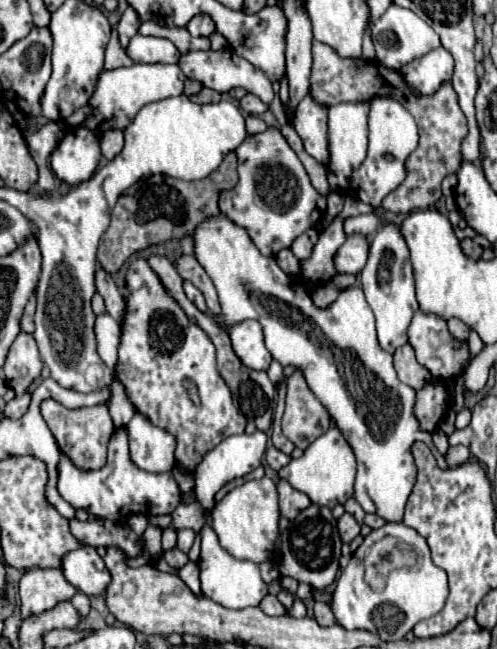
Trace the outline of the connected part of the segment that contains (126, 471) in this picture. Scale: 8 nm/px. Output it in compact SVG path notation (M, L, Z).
M124 428L112 434L108 444L108 462L100 470L78 470L70 462L70 458L62 454L58 464L58 492L76 510L84 508L96 518L110 518L116 522L126 520L132 512L146 514L146 516L172 514L174 508L180 504L180 496L182 496L172 472L152 474L132 464L128 456L128 438Z

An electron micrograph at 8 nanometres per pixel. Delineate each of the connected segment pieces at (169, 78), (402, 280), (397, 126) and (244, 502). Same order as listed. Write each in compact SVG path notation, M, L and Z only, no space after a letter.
M134 64L130 68L116 68L110 72L104 70L98 78L96 92L90 98L90 104L94 106L94 116L84 124L90 130L96 130L98 136L110 128L124 130L144 104L158 102L170 96L180 96L184 90L184 80L186 76L180 72L178 64Z
M384 226L376 232L376 236L370 242L370 256L360 272L362 288L366 294L366 300L376 316L376 330L378 330L378 344L394 354L396 348L404 346L408 342L406 328L418 310L418 300L414 294L414 278L412 278L412 266L408 258L408 248L404 244L404 238L398 230L398 226Z
M390 96L372 98L372 136L368 140L368 156L362 166L350 176L350 190L364 204L372 204L374 208L396 190L406 176L406 160L418 148L418 128L414 116Z
M270 478L260 480L248 480L234 490L230 490L212 512L208 512L208 524L214 528L214 532L220 538L222 548L226 548L232 556L240 560L276 560L276 540L278 540L278 494L276 486Z

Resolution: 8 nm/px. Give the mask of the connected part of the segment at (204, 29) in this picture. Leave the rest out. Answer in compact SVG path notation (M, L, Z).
M200 14L200 16L194 16L194 18L188 22L186 30L188 30L192 36L210 36L210 34L216 30L216 26L214 26L214 22L212 22L210 16Z

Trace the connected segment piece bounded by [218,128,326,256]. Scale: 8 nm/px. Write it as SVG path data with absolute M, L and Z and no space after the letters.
M276 128L248 136L236 148L236 156L240 180L232 190L220 194L218 206L230 220L248 230L264 256L276 256L298 234L318 224L326 212L326 196L312 186L302 162Z

